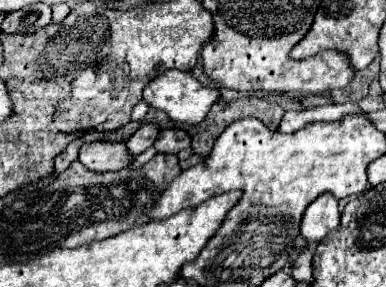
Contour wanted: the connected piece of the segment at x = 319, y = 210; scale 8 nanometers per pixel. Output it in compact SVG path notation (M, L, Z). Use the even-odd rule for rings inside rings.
M324 192L324 196L318 196L312 204L308 204L302 216L302 236L310 242L320 242L338 224L338 200L332 196L332 192Z

